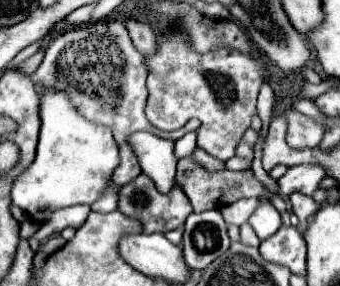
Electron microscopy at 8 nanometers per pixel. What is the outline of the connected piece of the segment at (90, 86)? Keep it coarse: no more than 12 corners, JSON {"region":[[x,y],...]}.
{"region":[[99,20],[49,44],[35,84],[113,130],[113,184],[141,174],[127,142],[149,124],[147,70],[123,22]]}

